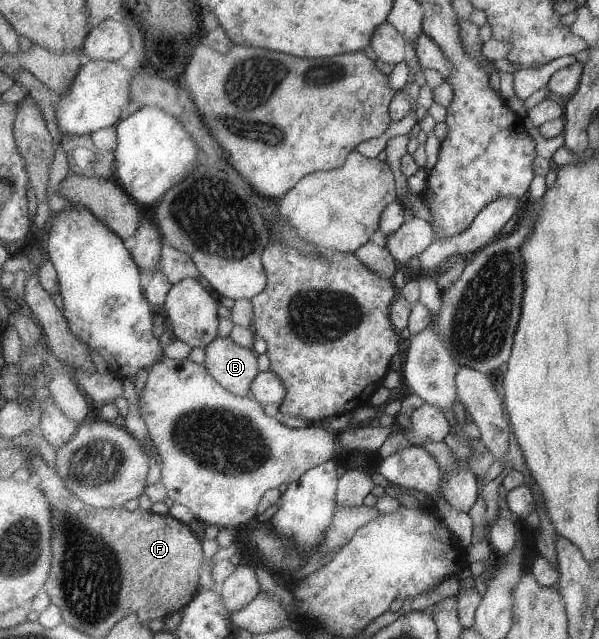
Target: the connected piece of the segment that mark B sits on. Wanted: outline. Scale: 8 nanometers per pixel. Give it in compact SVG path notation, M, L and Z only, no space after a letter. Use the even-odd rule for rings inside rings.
M230 335L220 338L215 337L213 342L206 346L206 369L214 376L227 390L234 395L252 396L251 385L260 373L258 355L253 349L241 346L235 342Z

